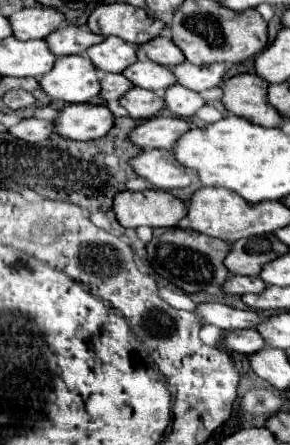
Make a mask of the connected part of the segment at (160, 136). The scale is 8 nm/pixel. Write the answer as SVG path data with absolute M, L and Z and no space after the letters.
M154 117L148 121L142 121L138 127L134 127L128 133L130 143L134 143L140 149L166 149L170 151L174 147L174 141L182 133L190 129L190 123L180 117Z

